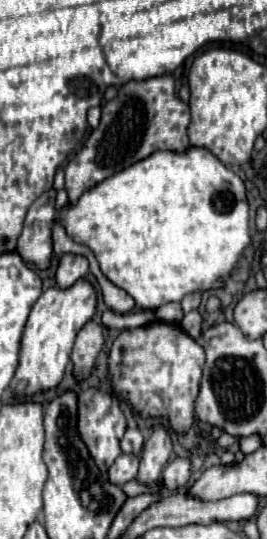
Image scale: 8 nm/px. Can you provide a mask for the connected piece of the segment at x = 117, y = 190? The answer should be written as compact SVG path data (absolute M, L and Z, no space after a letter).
M190 146L190 148L184 150L184 152L154 152L152 156L144 158L144 160L140 160L140 162L136 162L136 164L132 164L132 166L120 170L120 172L116 172L114 176L102 180L100 184L92 186L90 190L86 190L86 192L80 196L80 200L78 200L76 204L68 204L68 206L64 206L64 208L56 208L56 190L54 190L54 188L46 190L46 192L32 204L32 208L28 210L28 216L26 216L26 222L24 222L24 230L22 230L20 238L18 238L18 248L16 248L16 252L20 252L20 256L22 256L22 260L34 264L38 270L46 270L46 268L52 266L52 258L54 258L52 228L54 228L54 224L60 224L60 226L66 230L66 234L68 234L70 238L74 238L74 242L84 244L84 246L88 246L88 248L94 252L94 256L96 256L96 260L98 260L98 264L100 264L102 274L104 274L114 286L118 286L118 288L122 288L124 292L128 292L128 294L134 298L138 310L156 310L156 308L160 308L162 304L180 302L180 300L182 300L186 294L190 294L190 292L196 292L196 290L202 290L202 292L204 292L204 290L222 286L224 280L232 274L232 270L234 270L234 266L236 266L236 262L238 262L238 258L240 258L242 252L244 252L244 248L250 244L250 234L248 234L248 202L246 202L246 188L244 188L244 182L242 182L240 176L236 176L230 168L226 168L210 150L206 150L206 148L194 148L194 146Z

